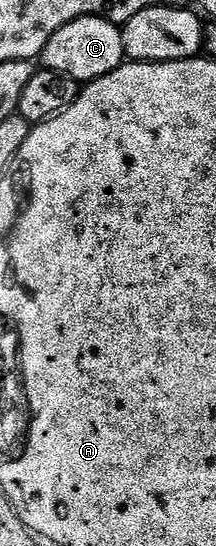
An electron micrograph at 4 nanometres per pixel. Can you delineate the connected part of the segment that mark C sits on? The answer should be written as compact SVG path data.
M77 18L48 40L44 52L40 55L43 67L52 72L60 72L79 84L94 82L100 76L108 76L117 66L127 61L122 32L117 22L106 18Z

